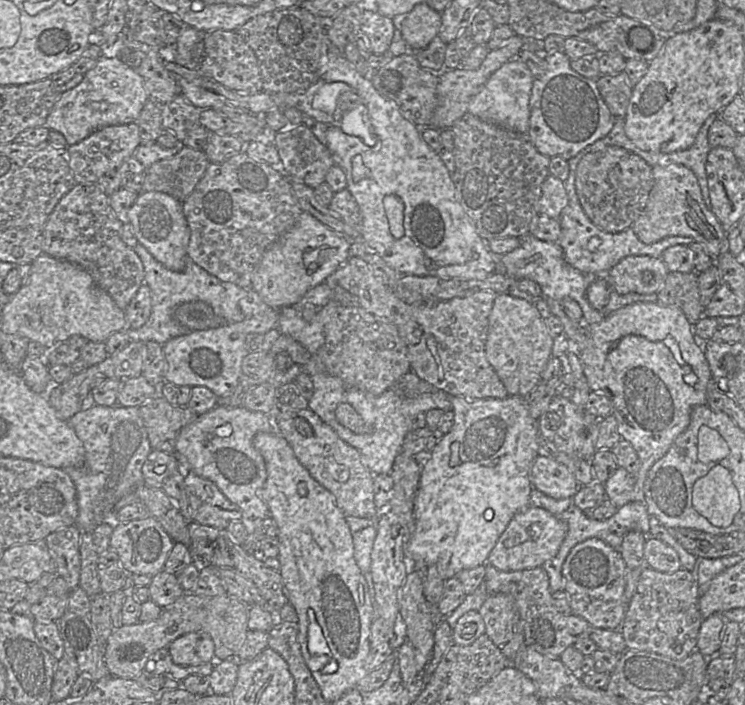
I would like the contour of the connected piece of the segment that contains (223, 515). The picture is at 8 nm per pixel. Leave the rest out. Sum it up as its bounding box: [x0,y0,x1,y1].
[184,469,241,529]

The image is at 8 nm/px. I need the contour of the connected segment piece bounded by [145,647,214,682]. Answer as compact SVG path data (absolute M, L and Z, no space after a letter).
M168 647L161 648L146 663L145 670L151 674L166 675L182 682L190 675L209 677L214 669L214 662L198 666L179 666L172 660Z

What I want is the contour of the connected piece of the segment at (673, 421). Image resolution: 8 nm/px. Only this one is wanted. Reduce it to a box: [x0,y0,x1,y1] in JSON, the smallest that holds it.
[577,302,713,502]

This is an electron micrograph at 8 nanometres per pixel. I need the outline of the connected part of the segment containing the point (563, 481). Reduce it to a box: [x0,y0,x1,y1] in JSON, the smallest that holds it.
[530,453,580,499]

